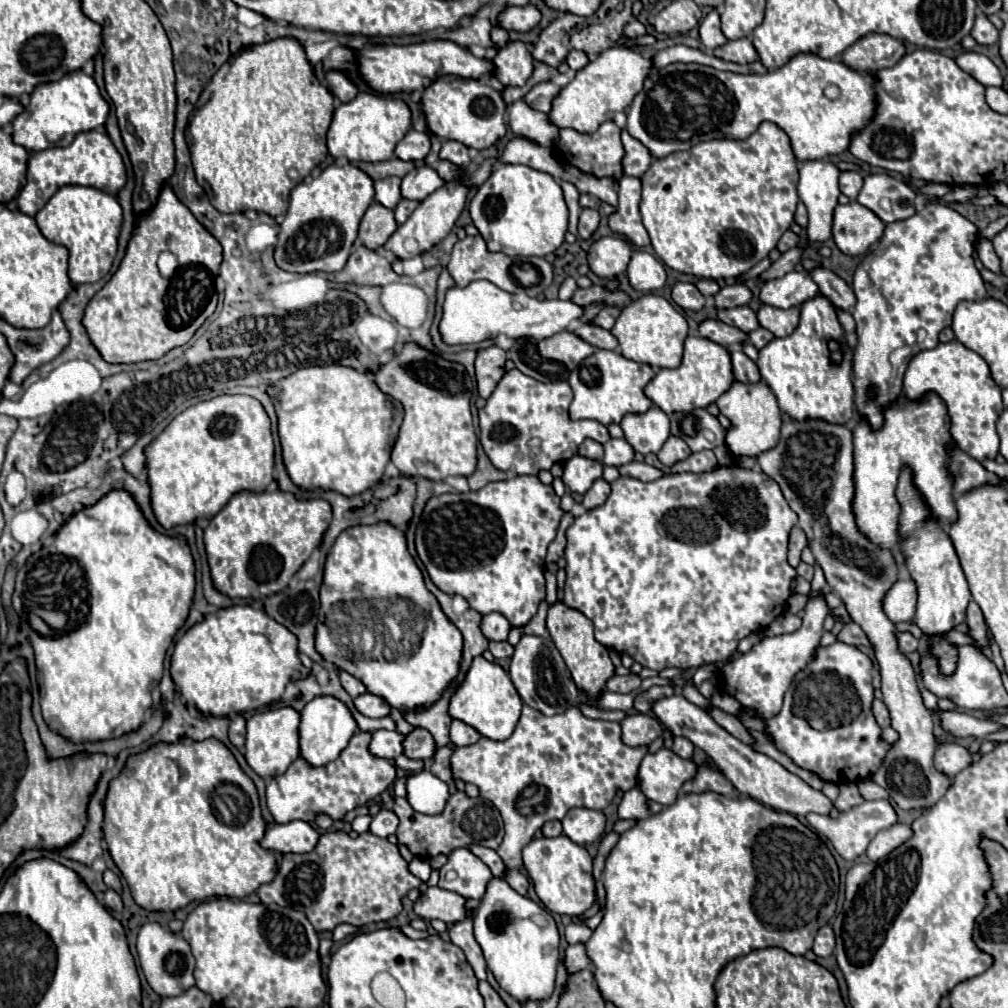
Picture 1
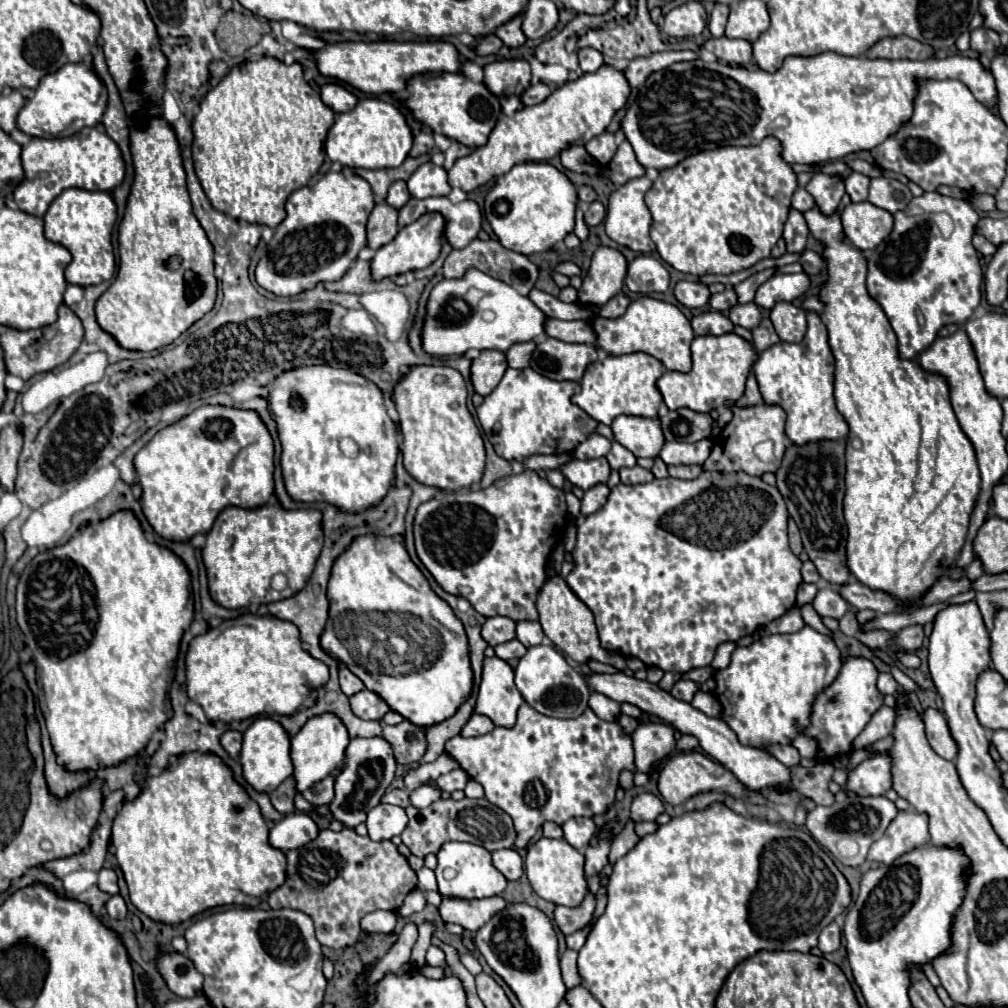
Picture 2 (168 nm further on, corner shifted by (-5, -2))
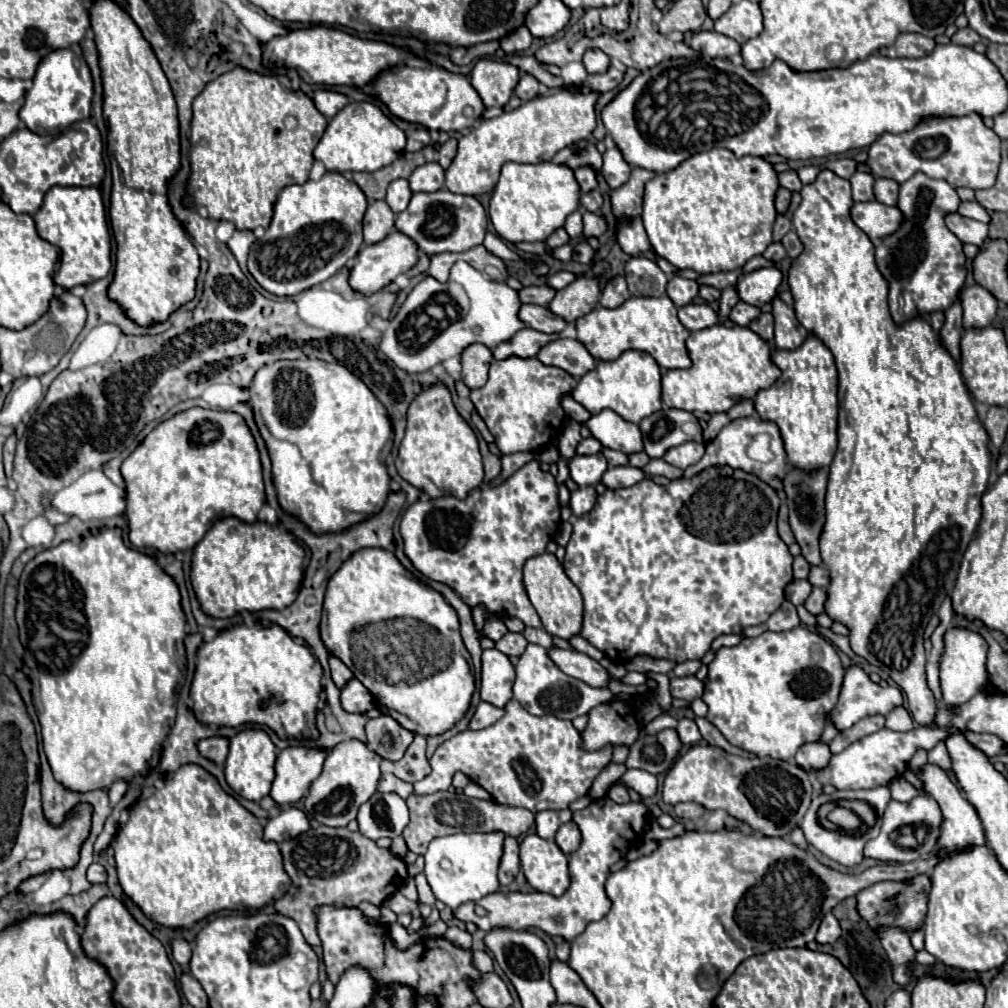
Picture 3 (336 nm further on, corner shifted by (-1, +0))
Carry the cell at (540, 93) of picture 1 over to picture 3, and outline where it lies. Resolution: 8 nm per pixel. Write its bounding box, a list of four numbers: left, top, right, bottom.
[516,74,540,102]

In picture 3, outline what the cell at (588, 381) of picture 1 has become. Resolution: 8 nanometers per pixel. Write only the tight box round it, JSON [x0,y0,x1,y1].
[572,350,660,424]

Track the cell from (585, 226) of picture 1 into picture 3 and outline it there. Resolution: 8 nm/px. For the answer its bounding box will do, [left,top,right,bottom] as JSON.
[580,188,602,212]

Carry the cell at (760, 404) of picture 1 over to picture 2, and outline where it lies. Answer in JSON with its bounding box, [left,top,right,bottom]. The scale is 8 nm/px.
[702,406,790,476]

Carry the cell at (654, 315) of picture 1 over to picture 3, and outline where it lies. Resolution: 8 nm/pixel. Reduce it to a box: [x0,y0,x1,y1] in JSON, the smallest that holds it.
[576,296,692,368]

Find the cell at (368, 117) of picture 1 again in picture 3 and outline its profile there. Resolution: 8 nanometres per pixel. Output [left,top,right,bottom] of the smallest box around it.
[314,102,406,172]

